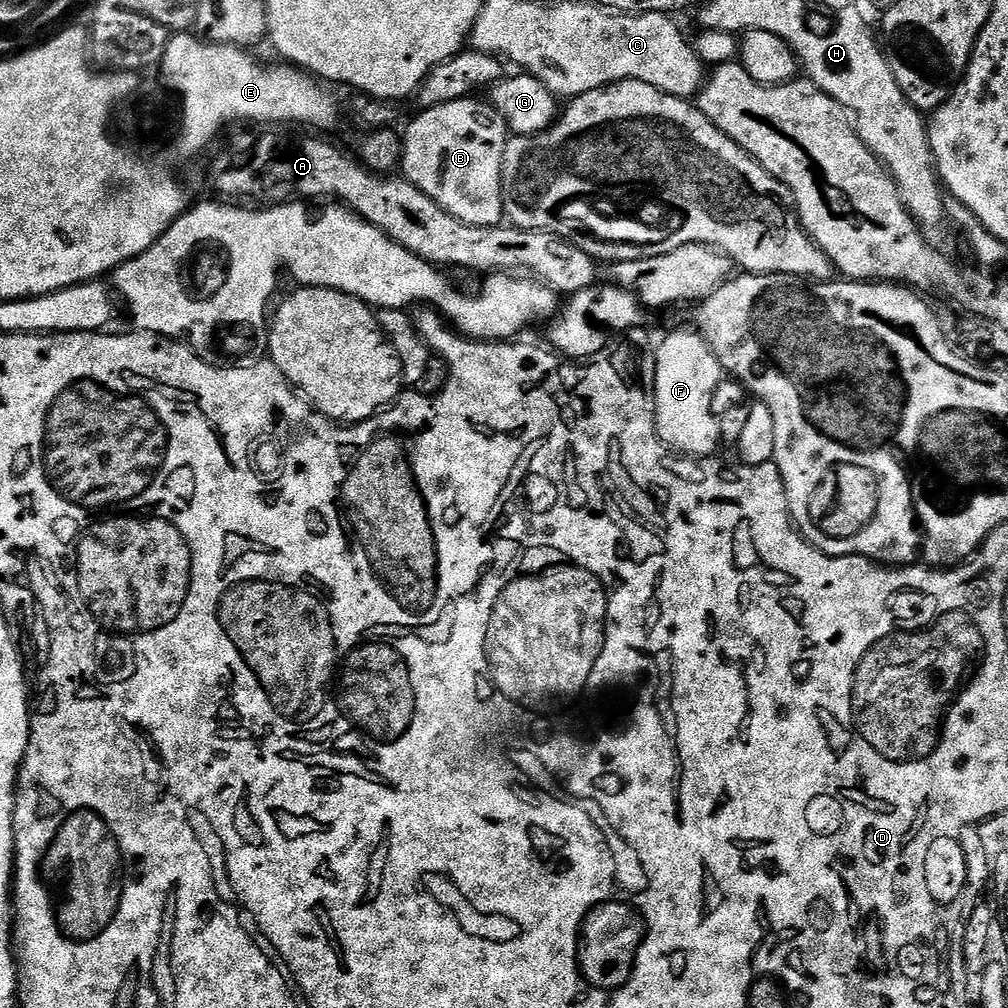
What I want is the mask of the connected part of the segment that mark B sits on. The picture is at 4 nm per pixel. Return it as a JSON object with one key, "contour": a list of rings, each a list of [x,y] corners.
{"contour":[[[465,98],[439,104],[433,108],[417,111],[417,116],[402,132],[403,175],[418,190],[422,190],[431,200],[438,202],[442,210],[454,214],[467,224],[495,228],[505,219],[504,196],[500,193],[500,175],[504,151],[510,139],[508,124],[493,108],[491,103],[479,104],[476,98]]]}

